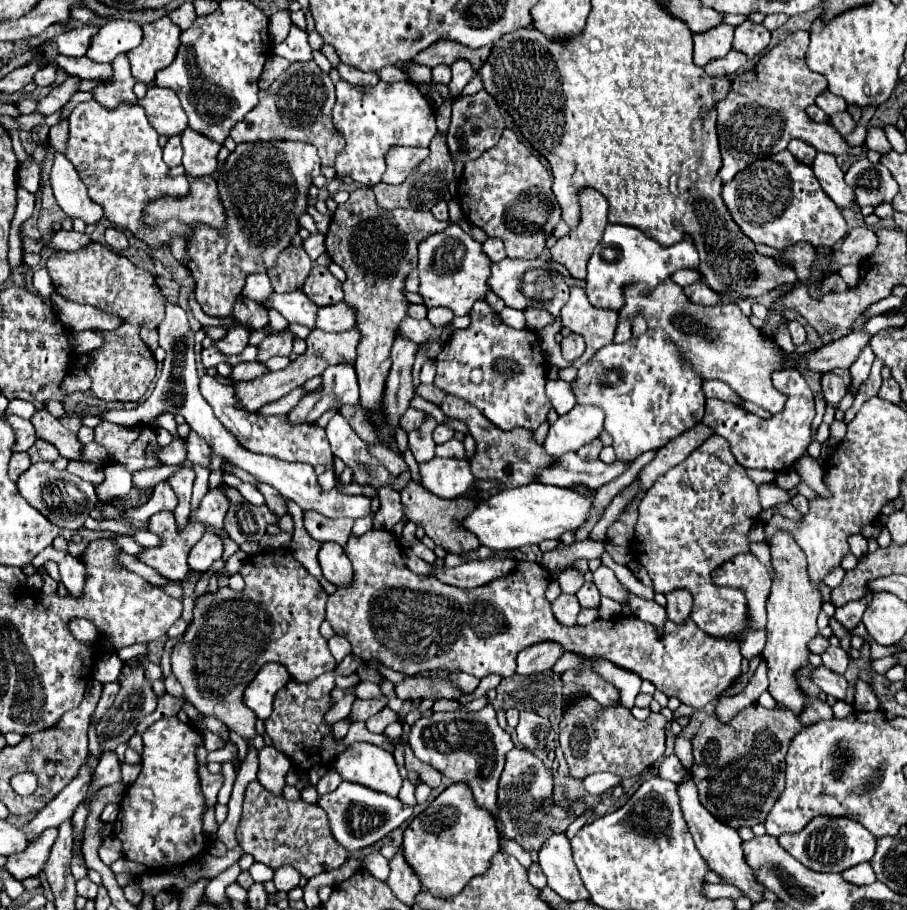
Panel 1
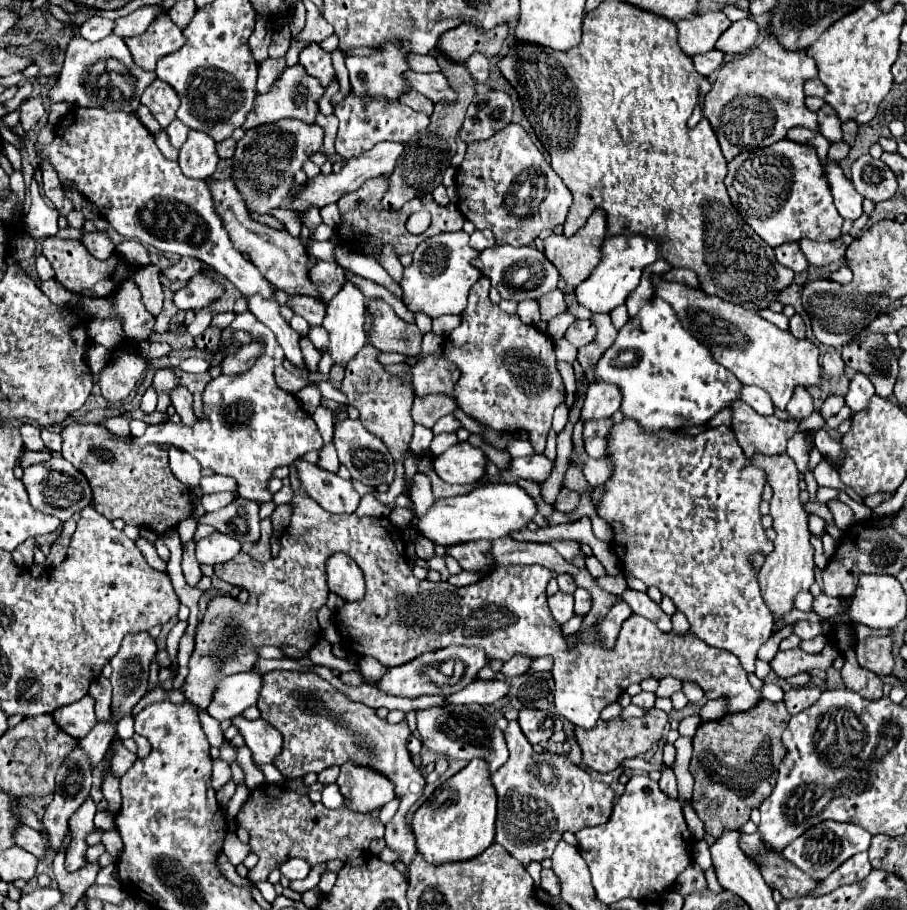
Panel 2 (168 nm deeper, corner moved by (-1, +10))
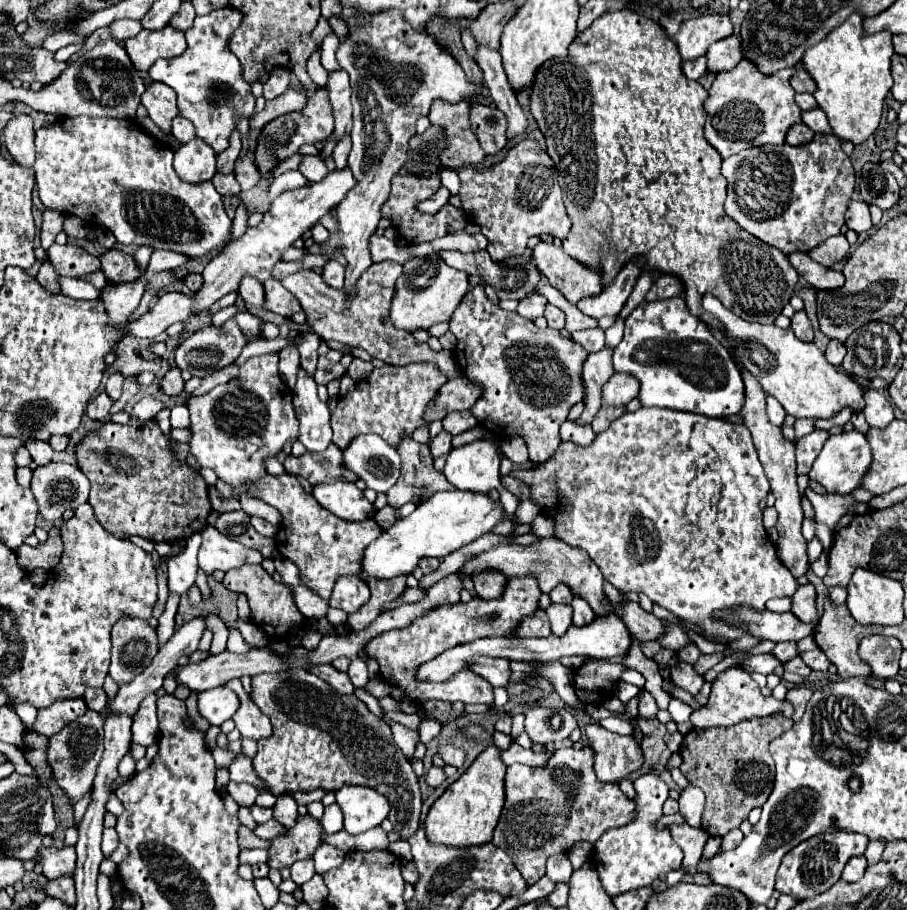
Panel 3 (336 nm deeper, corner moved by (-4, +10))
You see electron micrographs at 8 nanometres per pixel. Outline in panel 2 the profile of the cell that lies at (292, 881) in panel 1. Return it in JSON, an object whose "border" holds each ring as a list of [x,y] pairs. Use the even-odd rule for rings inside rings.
{"border":[[[289,858],[289,860],[285,860],[285,862],[279,866],[279,870],[281,870],[281,874],[283,874],[285,878],[297,880],[297,878],[305,878],[305,876],[309,874],[311,866],[309,866],[305,860],[301,860],[301,858]]]}

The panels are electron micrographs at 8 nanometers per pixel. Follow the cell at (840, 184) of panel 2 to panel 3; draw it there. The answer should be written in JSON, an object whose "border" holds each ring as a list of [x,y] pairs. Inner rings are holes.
{"border":[[[860,200],[850,202],[850,208],[846,212],[846,226],[848,226],[848,230],[854,230],[856,234],[868,232],[872,228],[866,202],[860,202]]]}

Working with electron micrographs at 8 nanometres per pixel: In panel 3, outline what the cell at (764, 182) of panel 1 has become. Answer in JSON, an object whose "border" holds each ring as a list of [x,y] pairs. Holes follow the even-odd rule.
{"border":[[[814,134],[812,142],[804,144],[804,146],[788,146],[788,144],[780,144],[780,146],[772,146],[772,144],[764,144],[764,146],[756,146],[756,148],[748,148],[742,150],[730,158],[726,158],[722,162],[722,176],[728,180],[728,198],[726,198],[726,216],[730,216],[734,222],[738,222],[740,228],[748,230],[752,236],[756,236],[758,240],[782,250],[784,254],[792,254],[792,252],[810,252],[812,248],[816,248],[820,242],[824,242],[826,238],[840,234],[840,228],[844,224],[844,212],[848,210],[848,202],[852,200],[852,192],[854,192],[854,168],[850,166],[850,158],[842,152],[840,148],[840,140],[832,134]]]}

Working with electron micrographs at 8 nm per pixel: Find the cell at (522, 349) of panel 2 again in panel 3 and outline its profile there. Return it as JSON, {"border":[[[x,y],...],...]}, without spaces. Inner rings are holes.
{"border":[[[482,286],[470,290],[460,306],[450,318],[450,332],[458,338],[456,360],[464,376],[484,386],[482,396],[472,406],[472,414],[482,428],[492,432],[496,438],[520,436],[526,446],[530,460],[536,464],[546,462],[560,444],[558,428],[566,420],[570,408],[578,404],[584,396],[582,388],[582,364],[588,358],[588,352],[570,338],[560,336],[558,330],[546,328],[540,330],[532,320],[522,318],[518,312],[506,312],[498,304],[492,304]]]}

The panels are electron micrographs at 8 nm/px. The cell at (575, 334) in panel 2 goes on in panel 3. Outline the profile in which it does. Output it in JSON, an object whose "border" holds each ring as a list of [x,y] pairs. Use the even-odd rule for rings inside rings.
{"border":[[[602,328],[580,330],[580,332],[572,334],[572,340],[580,342],[586,352],[598,352],[604,348],[604,330]]]}

